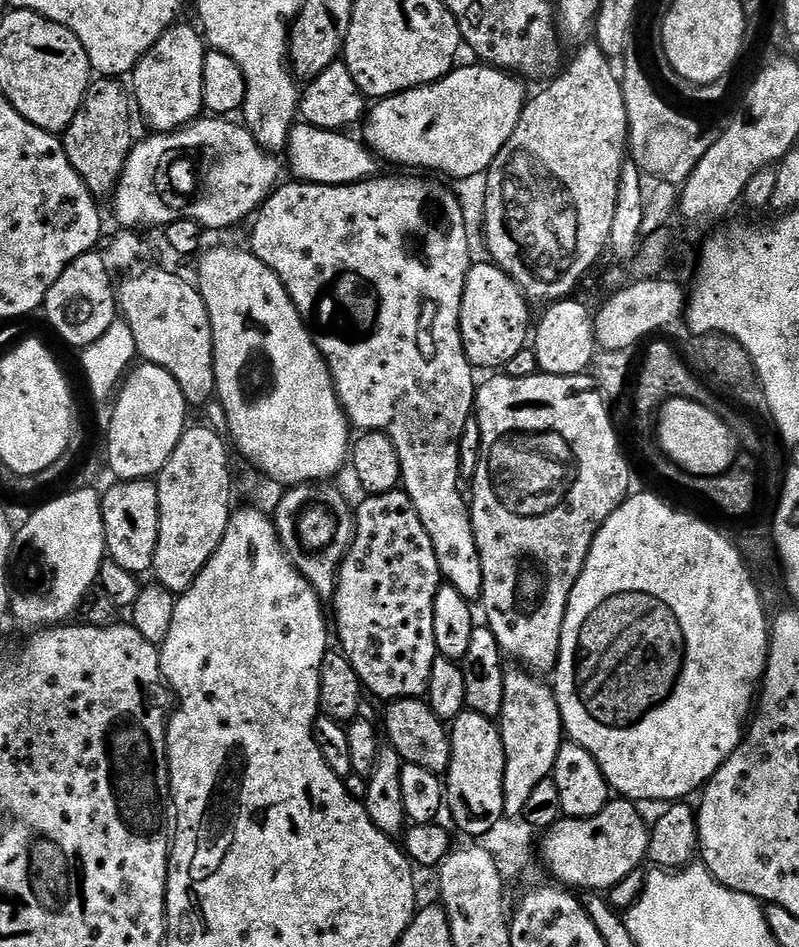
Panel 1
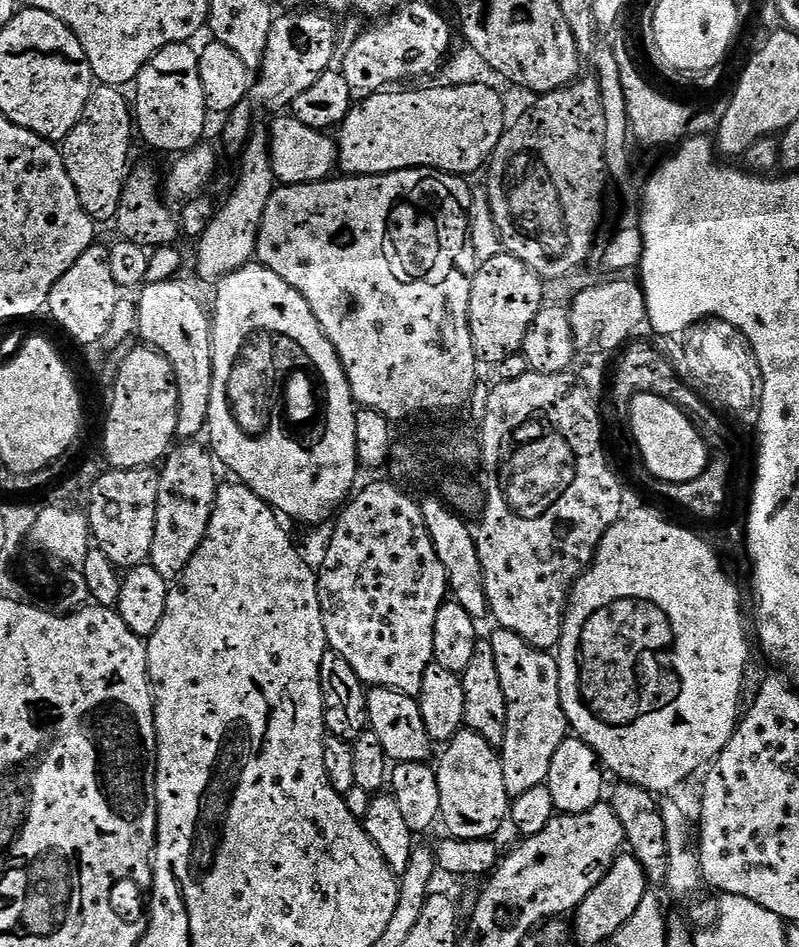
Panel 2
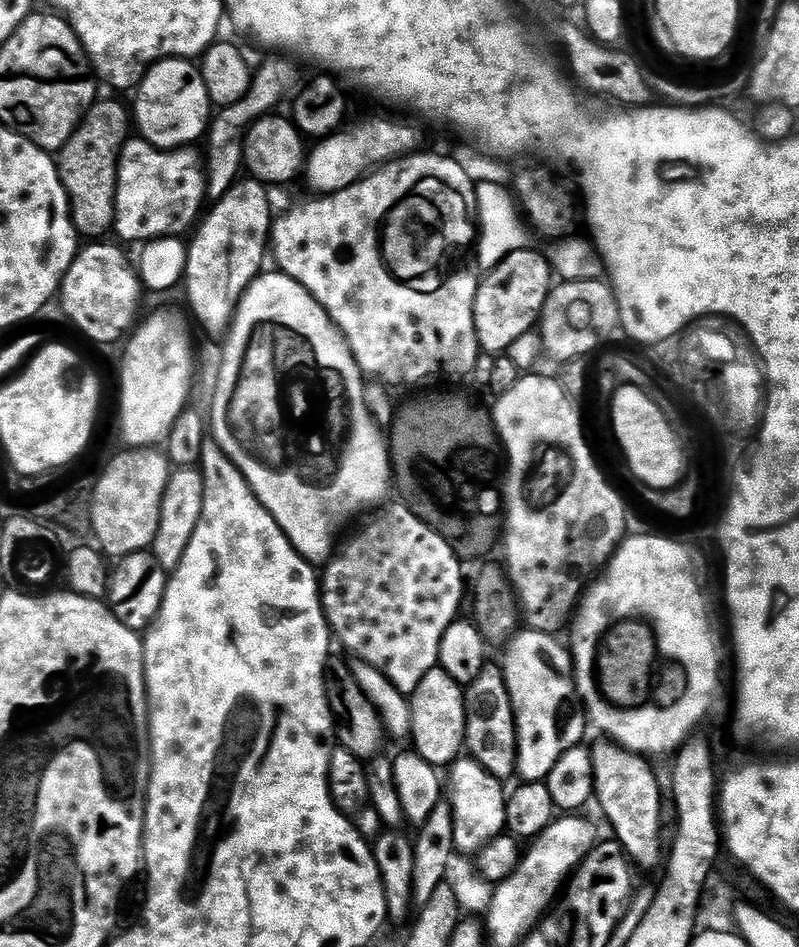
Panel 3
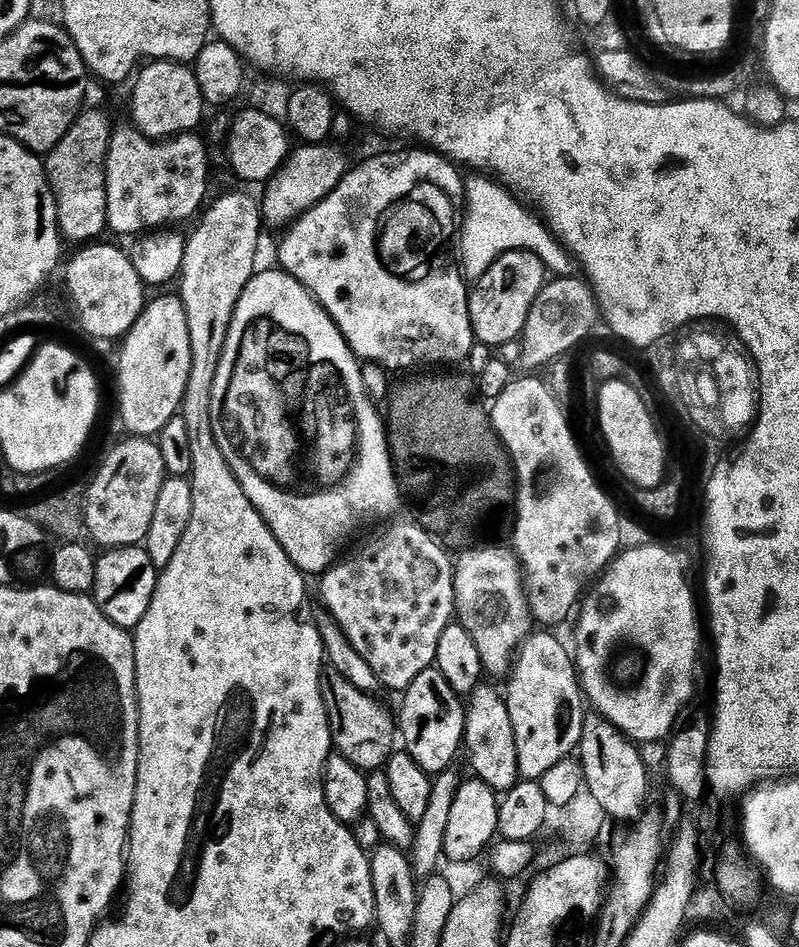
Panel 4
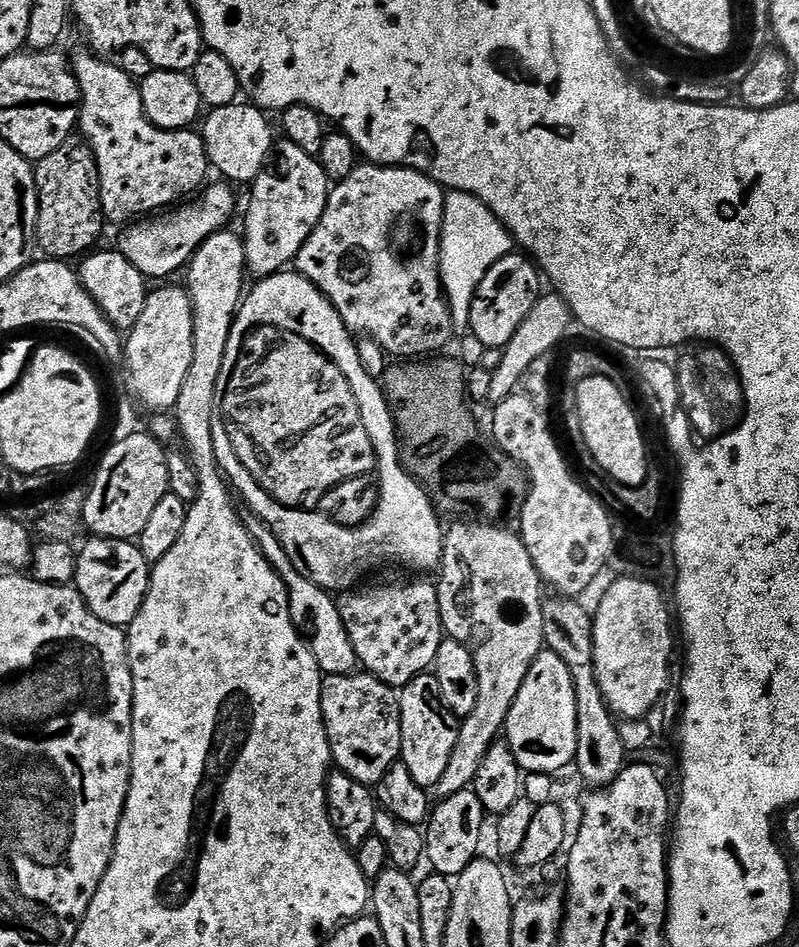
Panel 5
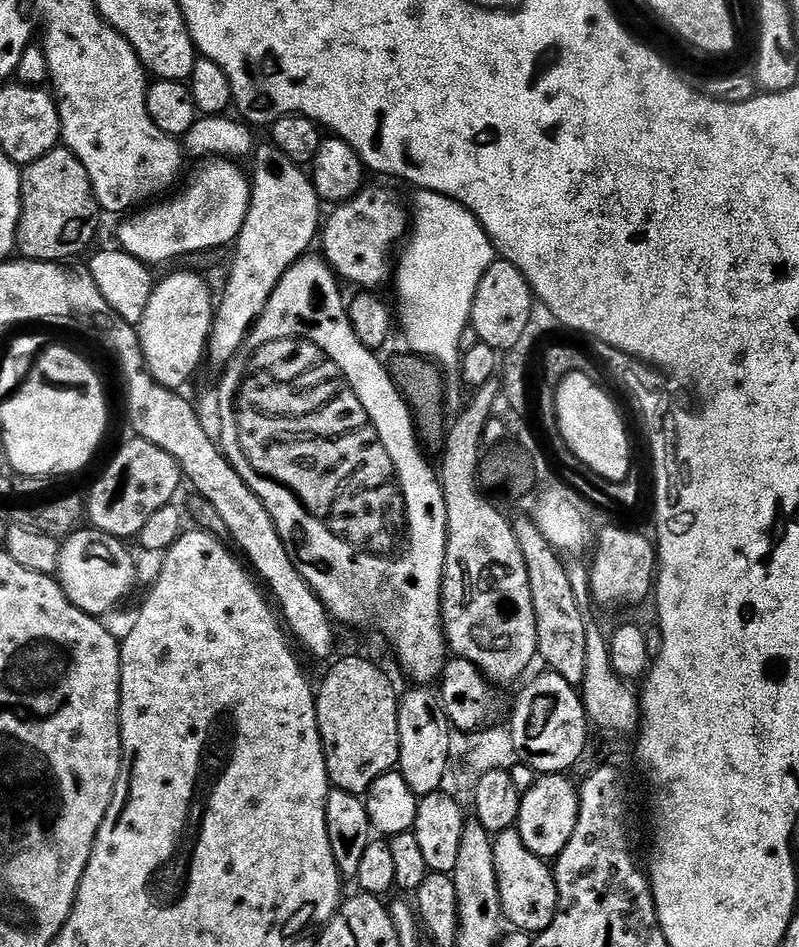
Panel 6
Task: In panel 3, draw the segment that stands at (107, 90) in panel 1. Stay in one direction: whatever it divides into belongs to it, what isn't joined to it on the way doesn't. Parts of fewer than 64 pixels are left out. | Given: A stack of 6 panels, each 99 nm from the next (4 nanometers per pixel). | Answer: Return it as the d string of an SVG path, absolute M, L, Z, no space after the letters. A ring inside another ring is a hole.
M100 100L87 109L74 134L61 146L55 157L56 169L68 195L72 221L84 238L104 238L116 223L116 168L120 165L120 150L129 139L130 112L116 100Z

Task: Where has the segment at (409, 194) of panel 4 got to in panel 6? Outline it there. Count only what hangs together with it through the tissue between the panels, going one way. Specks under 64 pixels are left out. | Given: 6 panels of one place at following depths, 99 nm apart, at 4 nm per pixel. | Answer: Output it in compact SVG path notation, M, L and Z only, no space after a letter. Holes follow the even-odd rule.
M368 186L344 203L335 205L331 211L318 236L328 267L345 285L357 284L360 290L378 290L376 288L382 287L387 280L389 283L394 272L392 251L410 232L410 216L404 213L399 198L384 188Z

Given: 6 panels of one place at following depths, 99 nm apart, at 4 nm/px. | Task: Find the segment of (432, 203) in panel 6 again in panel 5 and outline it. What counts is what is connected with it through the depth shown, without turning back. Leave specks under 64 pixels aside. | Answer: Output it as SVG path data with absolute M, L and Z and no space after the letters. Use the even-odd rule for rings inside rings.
M449 191L444 198L444 221L440 235L440 285L444 288L444 298L448 301L448 308L452 312L452 323L457 329L468 328L470 306L474 302L474 294L486 278L486 274L504 256L511 256L514 252L514 241L500 219L493 214L490 206L486 206L474 194L469 192Z

